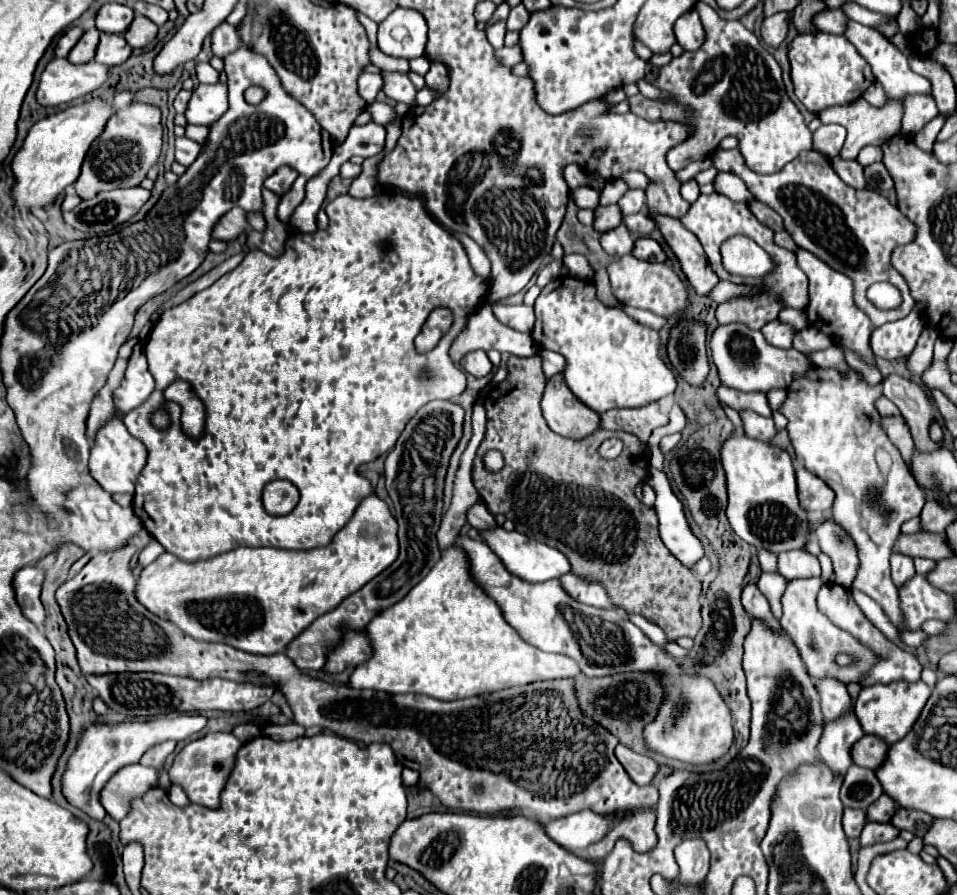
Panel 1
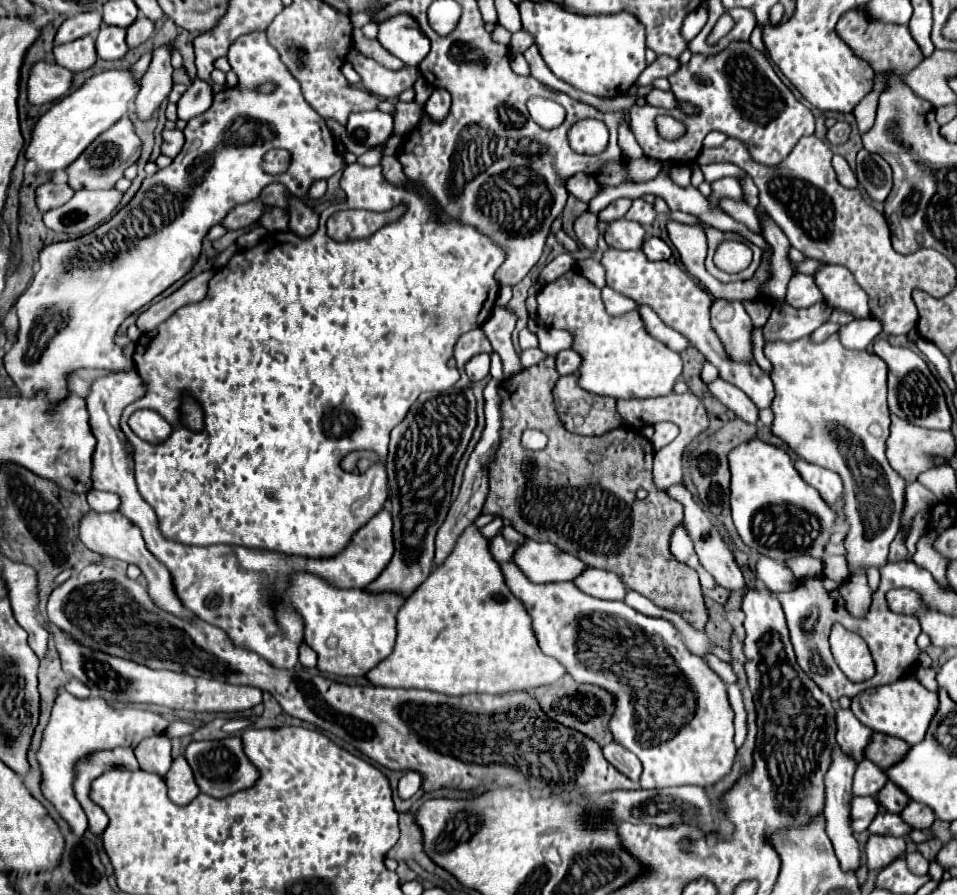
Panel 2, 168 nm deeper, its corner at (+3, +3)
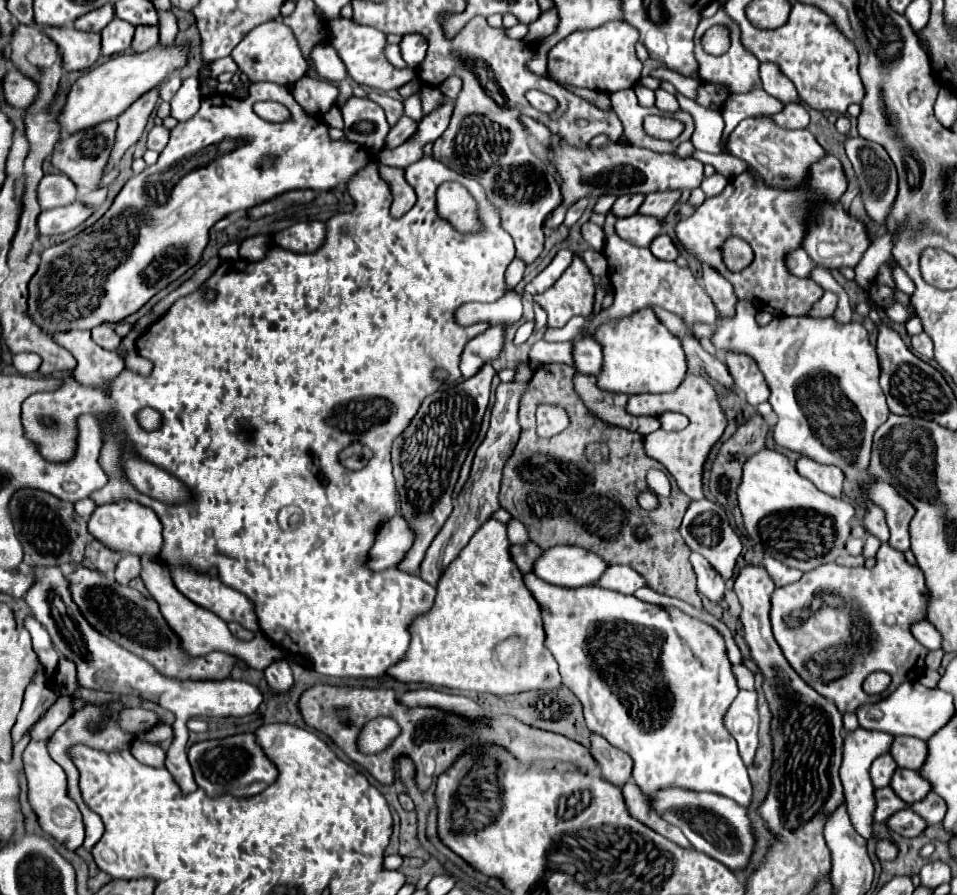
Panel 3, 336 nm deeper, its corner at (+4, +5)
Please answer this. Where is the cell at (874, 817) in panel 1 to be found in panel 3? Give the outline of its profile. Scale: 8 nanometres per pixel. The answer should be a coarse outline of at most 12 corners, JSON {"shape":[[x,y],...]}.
{"shape":[[898,768],[890,786],[910,806],[930,792],[918,770]]}

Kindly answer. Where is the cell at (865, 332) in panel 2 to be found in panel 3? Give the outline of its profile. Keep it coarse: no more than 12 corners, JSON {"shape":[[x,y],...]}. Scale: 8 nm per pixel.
{"shape":[[895,303],[885,312],[890,321],[905,324],[915,315],[911,303]]}

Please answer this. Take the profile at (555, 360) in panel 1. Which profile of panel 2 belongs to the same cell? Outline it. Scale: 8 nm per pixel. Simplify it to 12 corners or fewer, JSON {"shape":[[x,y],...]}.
{"shape":[[575,350],[557,354],[559,374],[575,374],[581,366],[581,356]]}

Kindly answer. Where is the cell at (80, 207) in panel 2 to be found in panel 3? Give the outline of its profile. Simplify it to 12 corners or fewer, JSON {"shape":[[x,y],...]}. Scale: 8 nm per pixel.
{"shape":[[82,200],[44,210],[38,232],[70,232],[88,220],[94,206]]}

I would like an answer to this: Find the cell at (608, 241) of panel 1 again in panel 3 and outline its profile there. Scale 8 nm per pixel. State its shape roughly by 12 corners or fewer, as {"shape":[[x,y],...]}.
{"shape":[[632,214],[616,220],[622,240],[646,248],[660,220]]}

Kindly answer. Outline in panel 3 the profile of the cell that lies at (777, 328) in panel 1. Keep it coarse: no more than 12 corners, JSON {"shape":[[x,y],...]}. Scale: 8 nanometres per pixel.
{"shape":[[824,292],[806,316],[830,318],[838,302],[836,294]]}

